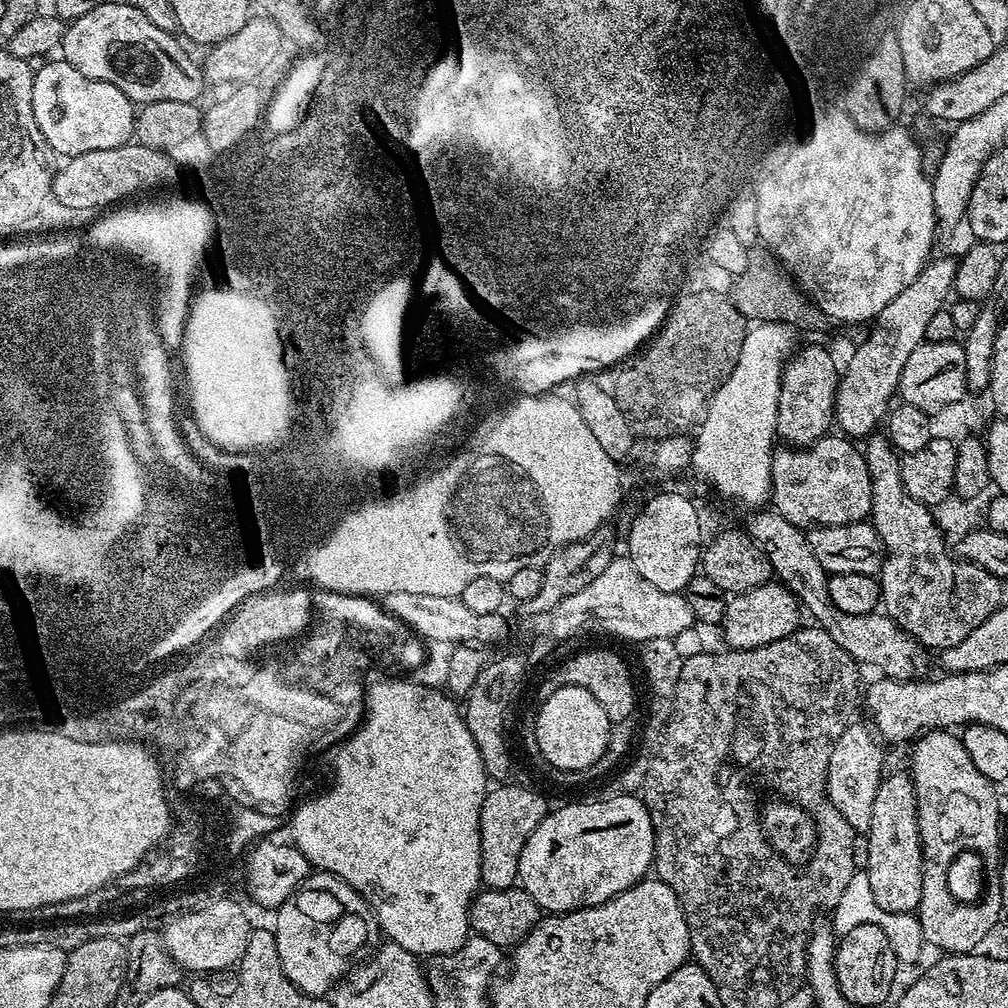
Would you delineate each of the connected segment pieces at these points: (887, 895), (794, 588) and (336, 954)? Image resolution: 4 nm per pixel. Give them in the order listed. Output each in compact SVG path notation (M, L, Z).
M889 771L878 786L874 807L870 813L868 832L868 865L870 891L874 902L887 912L915 913L922 898L922 866L924 855L920 849L920 831L916 825L916 795L912 777L907 771Z
M759 509L746 525L749 537L767 555L775 579L787 587L798 599L801 607L815 619L817 627L846 650L852 659L882 668L887 679L921 679L927 672L927 651L908 632L902 631L887 613L875 610L868 614L846 614L830 598L829 573L810 549L807 535L797 526L782 518L775 509Z
M317 871L315 874L309 875L308 879L294 890L294 894L290 894L290 898L286 898L286 902L282 902L280 907L275 909L274 916L276 916L274 931L276 933L276 941L278 942L278 958L282 962L282 970L286 970L286 978L290 978L290 982L294 982L294 986L306 993L307 996L324 996L331 993L341 977L349 971L348 959L368 940L368 920L370 924L370 909L368 905L365 904L362 897L349 884L342 882L337 876L332 876L328 872Z

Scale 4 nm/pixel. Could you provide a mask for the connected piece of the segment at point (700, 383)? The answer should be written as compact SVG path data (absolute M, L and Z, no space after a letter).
M715 297L684 299L672 313L668 327L657 329L655 335L643 345L642 350L600 372L595 379L598 386L602 386L602 390L606 390L610 398L614 398L616 405L641 433L644 431L646 435L652 436L651 438L683 436L703 424L712 395L731 374L738 362L738 354L742 354L742 342L749 327L749 321L742 322L732 309L720 306Z

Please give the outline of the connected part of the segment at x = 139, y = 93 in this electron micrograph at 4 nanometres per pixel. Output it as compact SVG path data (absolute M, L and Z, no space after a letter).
M101 2L94 10L90 10L90 14L82 14L82 18L71 21L65 27L64 39L62 41L62 59L65 60L70 66L74 66L74 70L79 70L86 78L94 78L95 80L101 80L102 82L110 82L114 86L118 86L118 90L122 90L122 94L126 94L137 105L143 106L150 102L166 102L168 99L175 102L192 102L199 101L200 91L206 87L206 79L202 71L201 65L192 61L192 56L179 44L174 38L175 35L171 31L166 29L159 29L158 26L154 26L153 22L134 6L126 5L123 2L117 2L117 4L108 4L108 2Z

